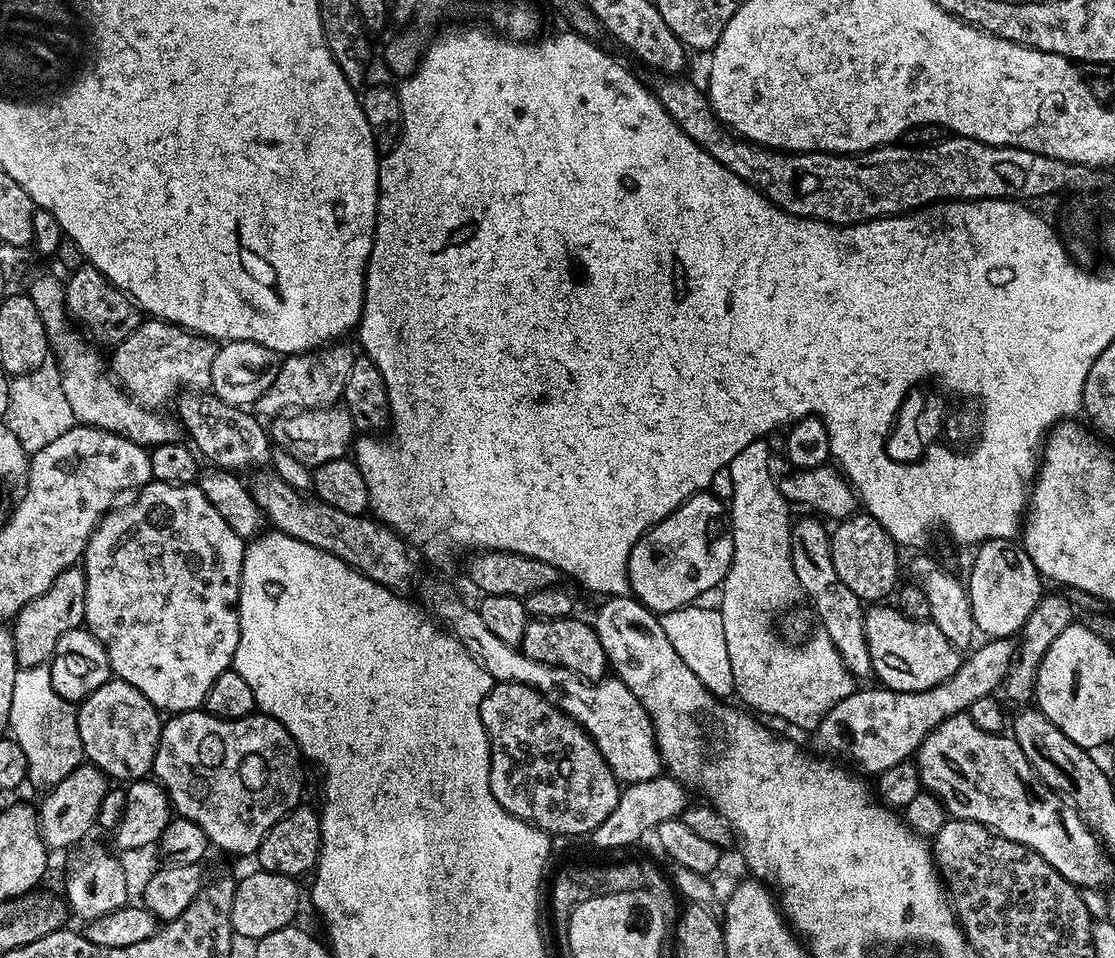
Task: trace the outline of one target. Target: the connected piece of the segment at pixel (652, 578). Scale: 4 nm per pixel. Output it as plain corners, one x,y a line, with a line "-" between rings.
705,490
679,504
630,550
628,586
631,595
654,613
678,610
699,601
703,592
719,589
733,557
734,542
725,505

